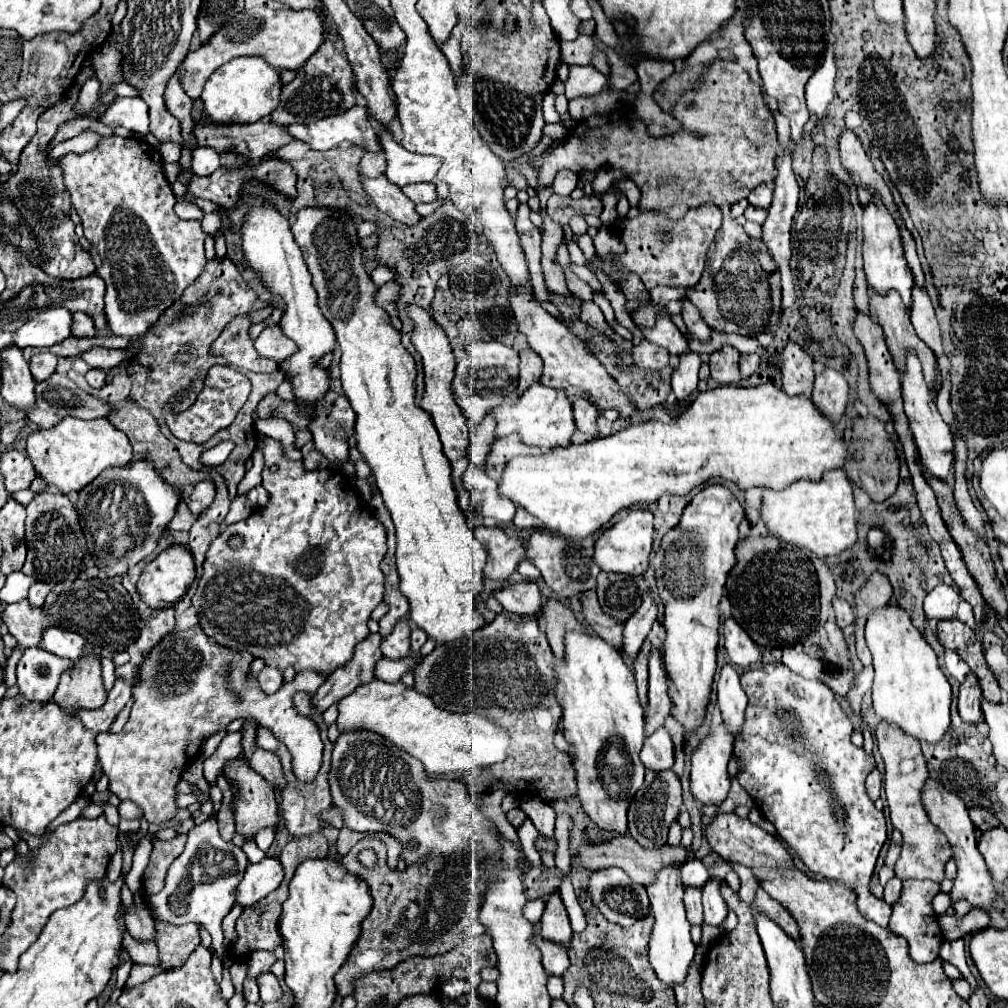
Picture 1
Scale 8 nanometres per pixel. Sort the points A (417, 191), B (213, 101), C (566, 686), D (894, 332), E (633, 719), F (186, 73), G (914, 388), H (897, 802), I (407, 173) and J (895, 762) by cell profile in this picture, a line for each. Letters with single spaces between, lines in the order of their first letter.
A
B
C E
D
F
G
H J
I

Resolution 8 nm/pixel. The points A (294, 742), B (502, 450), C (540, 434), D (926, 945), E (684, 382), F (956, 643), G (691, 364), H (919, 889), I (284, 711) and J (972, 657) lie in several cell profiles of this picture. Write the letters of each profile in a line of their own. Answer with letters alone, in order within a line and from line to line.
A I
B
C
D H
E G
F J

